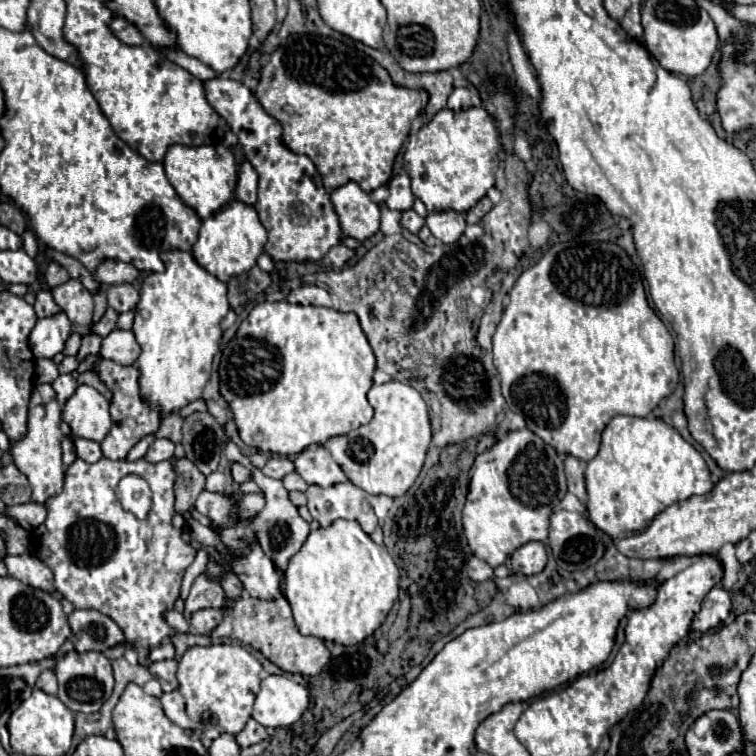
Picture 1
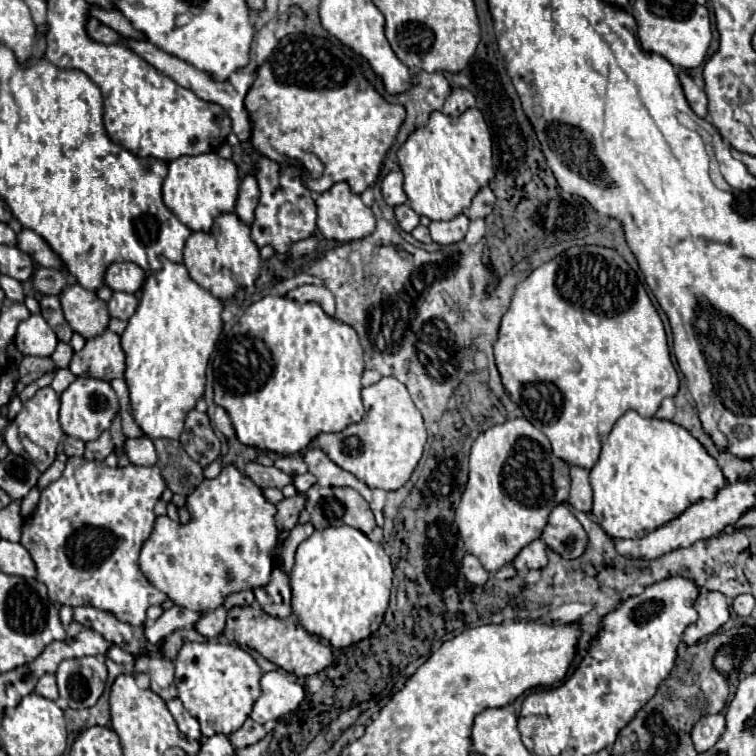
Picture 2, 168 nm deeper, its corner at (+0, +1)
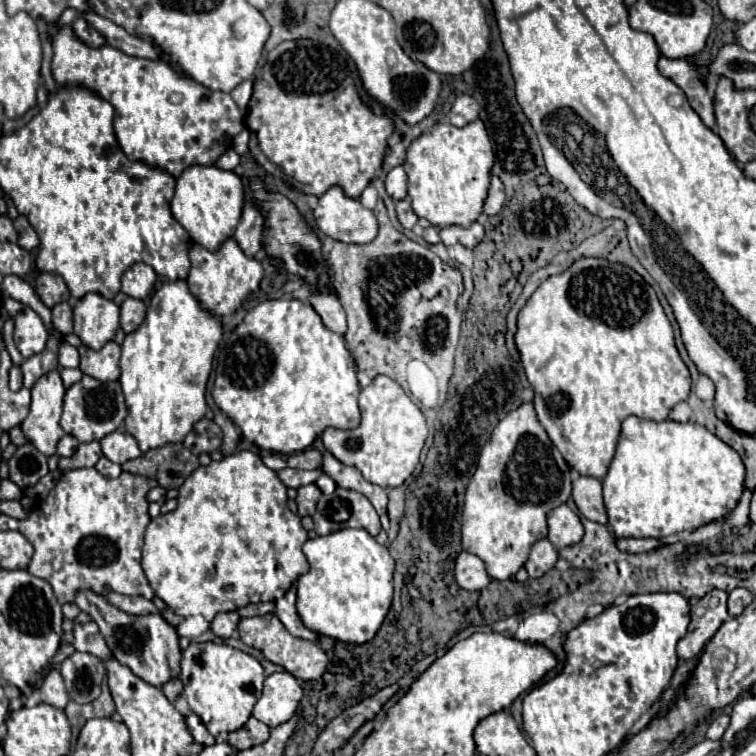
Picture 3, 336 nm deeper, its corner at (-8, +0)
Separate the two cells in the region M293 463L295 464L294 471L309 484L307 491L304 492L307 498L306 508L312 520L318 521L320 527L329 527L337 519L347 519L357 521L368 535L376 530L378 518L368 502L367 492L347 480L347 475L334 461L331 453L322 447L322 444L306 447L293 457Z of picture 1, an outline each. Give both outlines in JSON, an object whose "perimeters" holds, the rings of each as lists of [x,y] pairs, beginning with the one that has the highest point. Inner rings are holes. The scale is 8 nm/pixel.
{"perimeters":[[[[322,444],[306,447],[293,457],[293,463],[294,471],[311,485],[328,488],[348,481],[347,475],[334,461],[331,453],[322,447]]],[[[351,481],[328,488],[309,484],[304,494],[306,508],[320,527],[329,527],[337,519],[347,519],[357,521],[361,529],[371,535],[378,526],[378,518],[368,502],[367,492]]]]}

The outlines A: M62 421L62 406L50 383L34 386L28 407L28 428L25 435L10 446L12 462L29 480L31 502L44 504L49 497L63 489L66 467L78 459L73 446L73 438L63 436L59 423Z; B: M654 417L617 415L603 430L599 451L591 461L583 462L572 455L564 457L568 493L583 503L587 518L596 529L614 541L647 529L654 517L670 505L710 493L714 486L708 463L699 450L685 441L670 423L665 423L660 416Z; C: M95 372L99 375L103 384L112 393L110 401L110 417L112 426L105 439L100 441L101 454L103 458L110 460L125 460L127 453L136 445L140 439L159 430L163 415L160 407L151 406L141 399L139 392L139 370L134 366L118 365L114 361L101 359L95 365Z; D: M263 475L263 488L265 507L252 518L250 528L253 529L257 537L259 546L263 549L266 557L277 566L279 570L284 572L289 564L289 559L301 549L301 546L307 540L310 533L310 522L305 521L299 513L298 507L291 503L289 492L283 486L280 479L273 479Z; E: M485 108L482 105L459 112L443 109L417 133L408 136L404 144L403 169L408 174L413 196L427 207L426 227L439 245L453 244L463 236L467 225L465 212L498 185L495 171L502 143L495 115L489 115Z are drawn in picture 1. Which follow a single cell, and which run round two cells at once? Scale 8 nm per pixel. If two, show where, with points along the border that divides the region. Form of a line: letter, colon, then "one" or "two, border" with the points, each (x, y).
A: two, border (64, 437), (61, 440), (61, 461), (65, 467)
B: two, border (586, 462), (584, 480), (587, 500), (585, 506)
C: one
D: one
E: two, border (429, 213), (448, 209), (464, 213)

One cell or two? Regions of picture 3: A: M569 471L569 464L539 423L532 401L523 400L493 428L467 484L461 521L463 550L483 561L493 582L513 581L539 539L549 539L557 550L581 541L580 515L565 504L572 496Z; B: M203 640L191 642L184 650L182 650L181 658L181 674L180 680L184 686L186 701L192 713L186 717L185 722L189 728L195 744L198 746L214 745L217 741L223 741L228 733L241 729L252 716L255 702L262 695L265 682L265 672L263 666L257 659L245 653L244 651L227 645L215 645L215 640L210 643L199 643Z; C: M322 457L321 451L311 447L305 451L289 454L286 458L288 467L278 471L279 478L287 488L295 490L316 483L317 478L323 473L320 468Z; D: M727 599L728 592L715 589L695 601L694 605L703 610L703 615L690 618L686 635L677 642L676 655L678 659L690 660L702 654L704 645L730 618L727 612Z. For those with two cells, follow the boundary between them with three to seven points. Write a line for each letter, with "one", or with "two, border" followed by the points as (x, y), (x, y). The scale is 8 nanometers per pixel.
A: two, border (564, 504), (558, 504), (546, 515), (546, 537)
B: two, border (192, 711), (204, 726), (217, 740)
C: two, border (288, 466), (304, 469), (319, 468)
D: one

